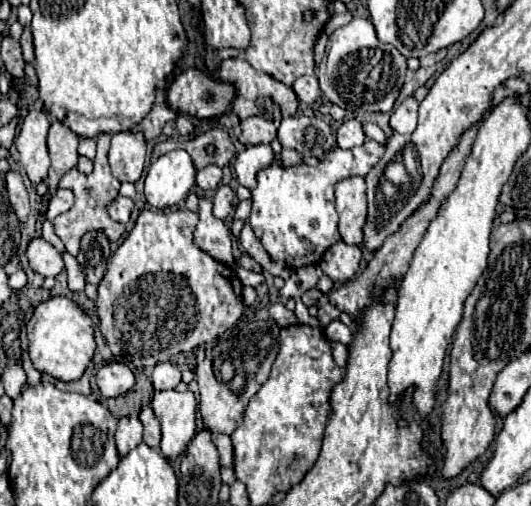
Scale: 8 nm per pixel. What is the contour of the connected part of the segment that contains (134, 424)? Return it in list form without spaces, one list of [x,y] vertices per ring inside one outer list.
[[[121,417],[119,419],[115,439],[117,439],[117,449],[119,449],[121,457],[127,455],[131,449],[135,449],[141,443],[141,433],[143,433],[143,425],[137,417]]]

